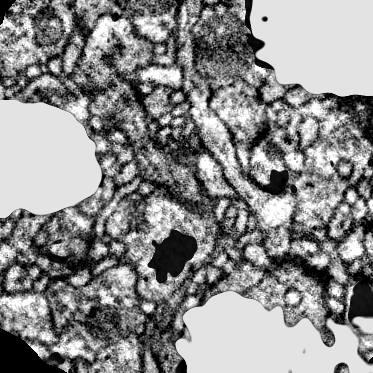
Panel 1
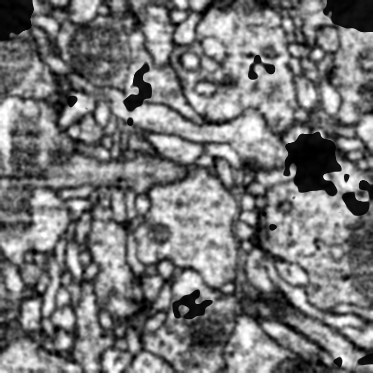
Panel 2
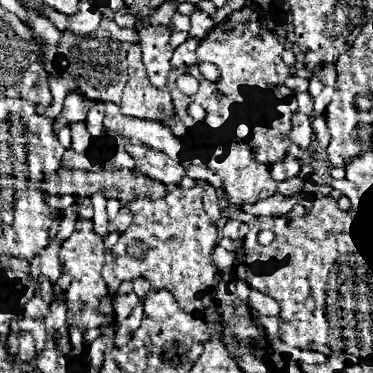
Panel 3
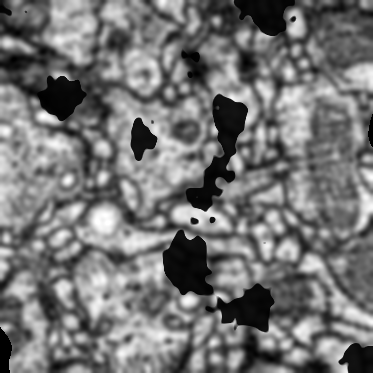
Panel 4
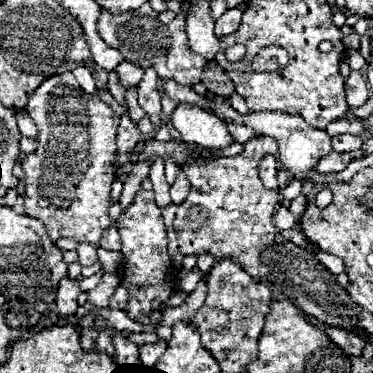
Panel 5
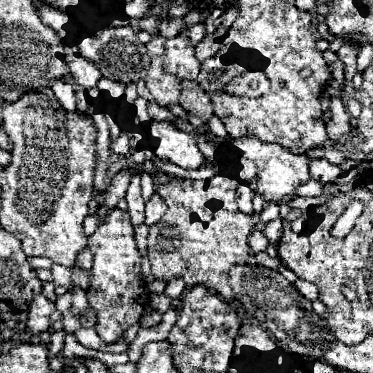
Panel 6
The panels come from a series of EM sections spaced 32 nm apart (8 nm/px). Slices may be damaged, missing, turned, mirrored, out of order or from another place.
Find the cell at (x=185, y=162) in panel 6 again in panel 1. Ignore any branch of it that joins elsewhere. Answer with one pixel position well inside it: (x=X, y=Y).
(x=210, y=173)

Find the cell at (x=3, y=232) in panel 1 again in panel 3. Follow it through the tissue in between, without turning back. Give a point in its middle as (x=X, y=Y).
(x=28, y=348)

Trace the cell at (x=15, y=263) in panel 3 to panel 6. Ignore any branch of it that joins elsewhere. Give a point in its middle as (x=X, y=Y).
(x=62, y=276)

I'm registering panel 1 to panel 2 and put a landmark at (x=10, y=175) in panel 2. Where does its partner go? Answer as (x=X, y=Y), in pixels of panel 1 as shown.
(x=73, y=74)

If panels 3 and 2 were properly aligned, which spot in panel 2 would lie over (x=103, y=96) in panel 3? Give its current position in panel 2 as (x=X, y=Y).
(x=108, y=83)

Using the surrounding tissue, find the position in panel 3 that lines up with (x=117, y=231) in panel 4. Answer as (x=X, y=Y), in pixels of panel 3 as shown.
(x=234, y=173)

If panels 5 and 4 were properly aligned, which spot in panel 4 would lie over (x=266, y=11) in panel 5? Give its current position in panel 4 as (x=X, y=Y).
(x=168, y=348)

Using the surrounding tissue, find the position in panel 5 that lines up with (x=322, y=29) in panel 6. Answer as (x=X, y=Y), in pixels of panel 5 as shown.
(x=341, y=2)

